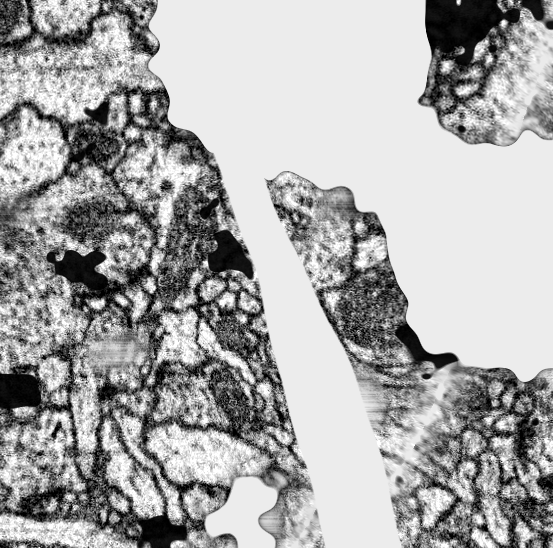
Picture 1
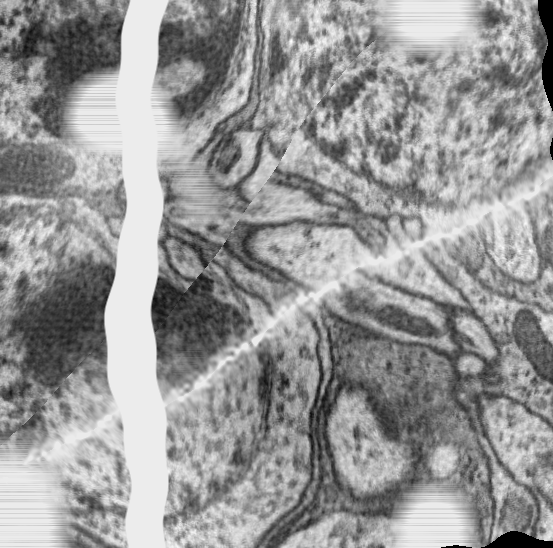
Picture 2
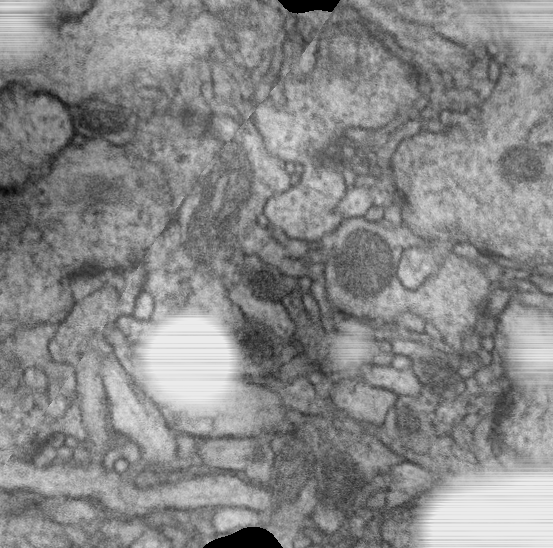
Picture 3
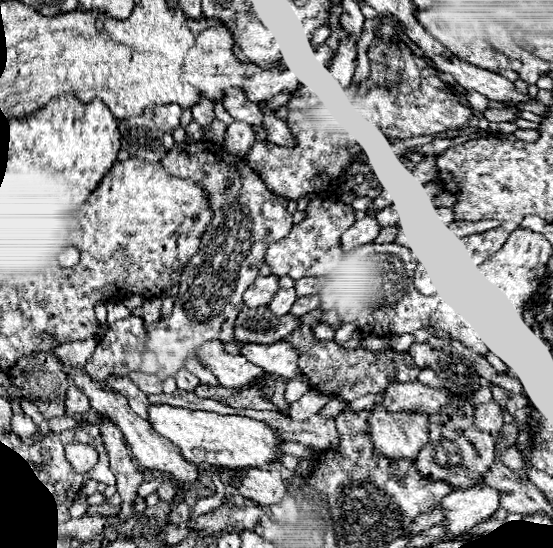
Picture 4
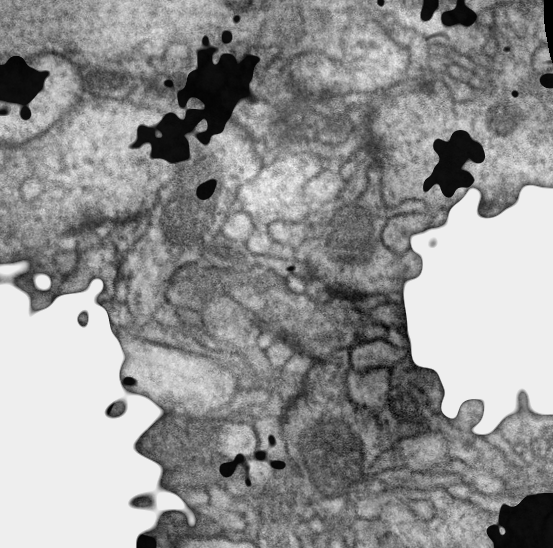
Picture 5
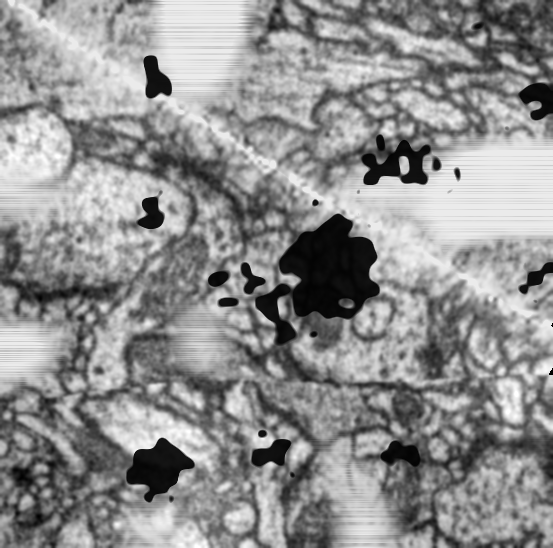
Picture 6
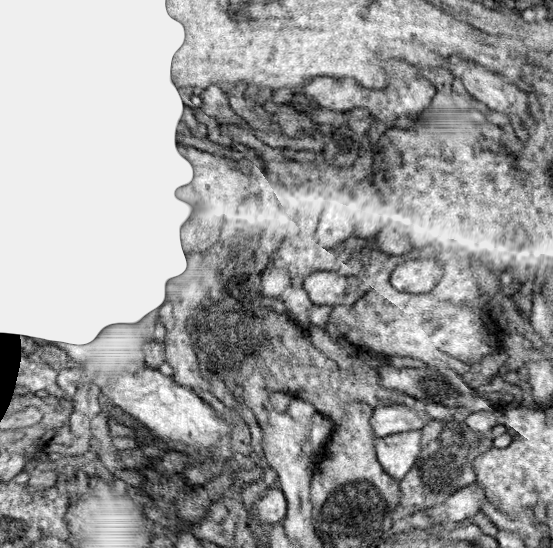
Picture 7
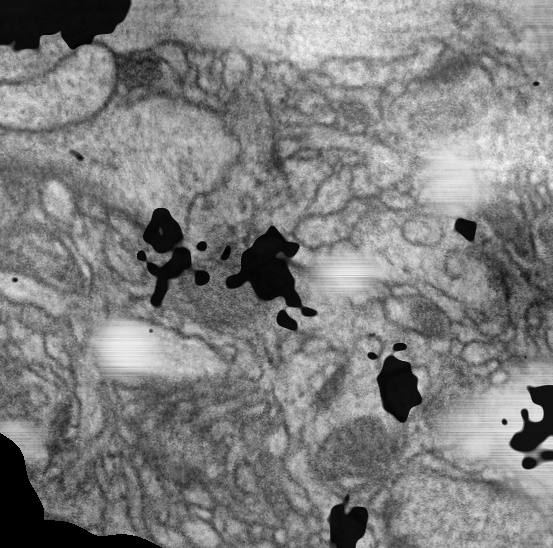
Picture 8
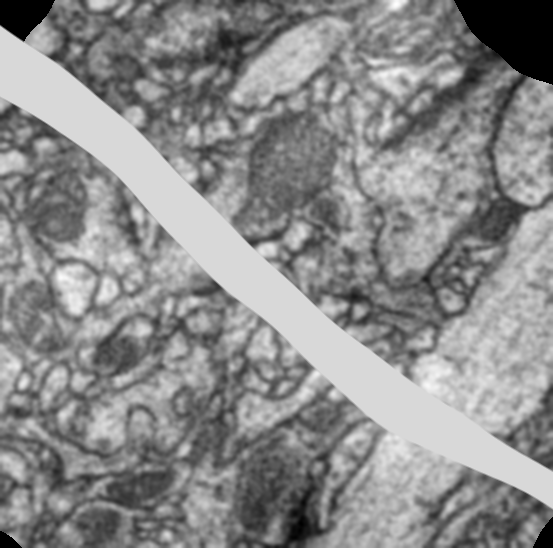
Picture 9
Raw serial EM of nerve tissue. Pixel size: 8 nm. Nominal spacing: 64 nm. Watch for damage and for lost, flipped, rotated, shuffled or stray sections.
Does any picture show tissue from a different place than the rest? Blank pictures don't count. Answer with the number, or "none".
2

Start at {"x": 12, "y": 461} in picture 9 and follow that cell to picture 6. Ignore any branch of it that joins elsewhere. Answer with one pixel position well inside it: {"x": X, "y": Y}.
{"x": 508, "y": 394}

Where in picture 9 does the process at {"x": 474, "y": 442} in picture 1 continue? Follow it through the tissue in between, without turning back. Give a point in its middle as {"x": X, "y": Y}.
{"x": 55, "y": 381}

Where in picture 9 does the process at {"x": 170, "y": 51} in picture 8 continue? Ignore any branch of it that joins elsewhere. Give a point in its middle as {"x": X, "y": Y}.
{"x": 477, "y": 255}

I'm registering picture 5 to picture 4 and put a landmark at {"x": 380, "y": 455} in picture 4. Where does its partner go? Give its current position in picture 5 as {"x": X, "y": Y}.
{"x": 347, "y": 402}

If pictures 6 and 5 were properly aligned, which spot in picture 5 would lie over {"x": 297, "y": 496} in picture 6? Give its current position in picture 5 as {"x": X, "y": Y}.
{"x": 296, "y": 414}

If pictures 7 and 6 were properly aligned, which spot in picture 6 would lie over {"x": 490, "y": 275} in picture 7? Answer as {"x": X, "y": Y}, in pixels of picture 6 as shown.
{"x": 432, "y": 303}

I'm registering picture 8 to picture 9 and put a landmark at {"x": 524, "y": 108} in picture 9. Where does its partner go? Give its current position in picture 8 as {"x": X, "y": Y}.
{"x": 43, "y": 114}

